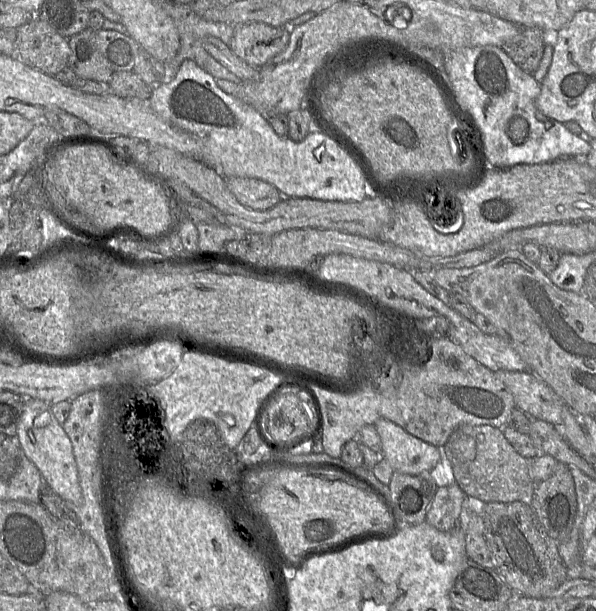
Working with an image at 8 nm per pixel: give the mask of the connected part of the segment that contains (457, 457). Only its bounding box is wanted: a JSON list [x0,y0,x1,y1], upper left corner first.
[442,425,536,505]

